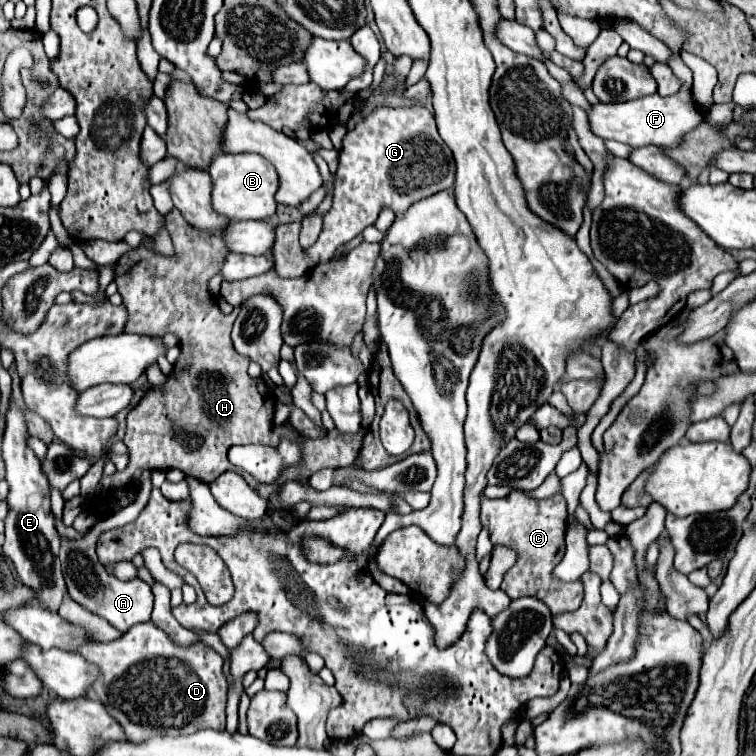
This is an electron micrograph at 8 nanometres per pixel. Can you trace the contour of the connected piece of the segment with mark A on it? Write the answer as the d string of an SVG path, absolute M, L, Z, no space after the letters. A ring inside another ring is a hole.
M96 524L80 540L62 538L62 546L60 546L62 572L66 578L66 586L68 586L70 596L78 604L86 606L90 612L106 618L116 630L120 630L124 634L134 624L150 622L154 594L146 582L142 582L142 580L122 582L114 574L110 574L106 568L102 568L102 564L98 562L98 556L96 556L96 540L102 530L104 530L102 524Z

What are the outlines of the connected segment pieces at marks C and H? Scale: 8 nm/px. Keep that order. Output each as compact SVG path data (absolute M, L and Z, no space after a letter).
M516 490L508 494L506 498L500 500L490 500L486 496L480 498L480 522L482 528L488 526L490 530L490 540L494 546L508 546L514 552L518 552L516 564L504 574L502 580L502 590L512 598L522 598L522 596L534 596L542 600L554 616L564 614L564 612L574 612L580 602L582 602L582 582L572 582L564 584L552 578L554 566L562 560L564 556L564 534L566 534L566 500L562 494L550 496L546 500L534 500L528 498L524 492Z
M174 208L166 216L166 230L170 232L174 244L174 256L164 256L152 250L152 240L144 238L136 250L130 250L118 258L114 264L114 282L118 284L118 292L122 296L122 304L128 310L126 332L145 334L150 336L164 336L174 334L180 340L180 356L174 364L174 370L166 376L162 386L152 386L142 400L128 412L128 428L124 436L124 444L128 446L130 462L124 470L114 472L112 476L102 476L100 484L104 488L116 488L118 484L126 484L138 480L142 470L170 470L178 468L186 476L194 476L206 484L210 484L216 476L226 470L238 470L226 458L226 452L232 444L266 444L276 446L282 436L286 436L286 428L272 430L274 418L274 396L270 394L268 386L260 378L248 376L250 358L242 356L234 350L230 340L232 324L238 316L238 308L232 314L222 314L218 304L214 304L208 292L208 280L218 272L218 264L226 258L228 250L222 244L222 238L204 234L192 228L182 214Z

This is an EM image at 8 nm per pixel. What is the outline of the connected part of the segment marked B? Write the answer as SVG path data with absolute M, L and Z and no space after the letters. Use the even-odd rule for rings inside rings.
M220 154L210 164L210 176L212 176L212 208L220 216L226 216L228 220L266 220L276 212L276 188L278 188L278 174L274 172L274 166L270 166L262 156L258 154Z

